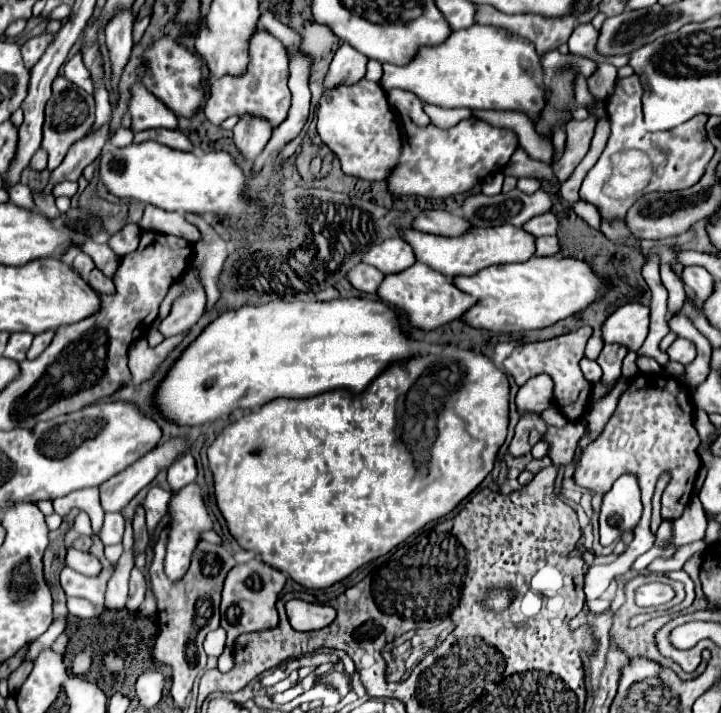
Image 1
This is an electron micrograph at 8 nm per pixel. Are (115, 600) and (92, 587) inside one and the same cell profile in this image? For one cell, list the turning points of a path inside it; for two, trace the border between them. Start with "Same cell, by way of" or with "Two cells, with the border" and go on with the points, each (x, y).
Two cells, with the border (105, 607), (104, 595), (106, 592), (106, 587), (109, 583), (109, 580), (113, 577), (113, 574), (115, 573), (117, 566)

